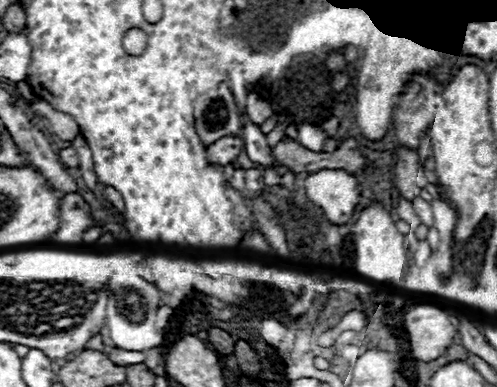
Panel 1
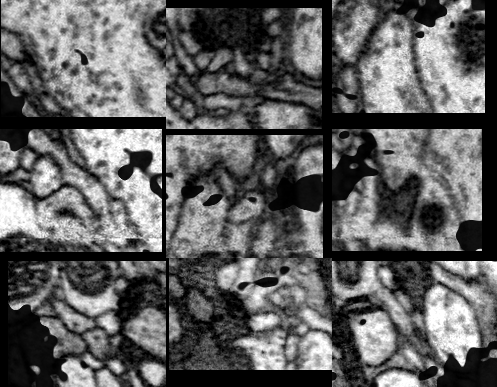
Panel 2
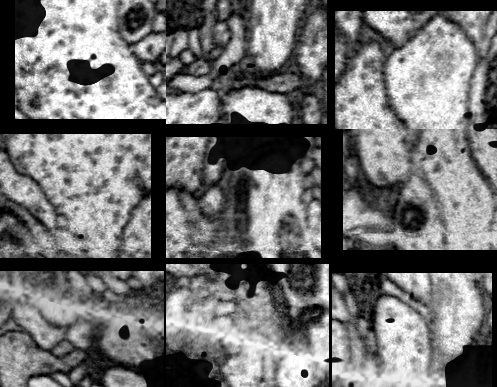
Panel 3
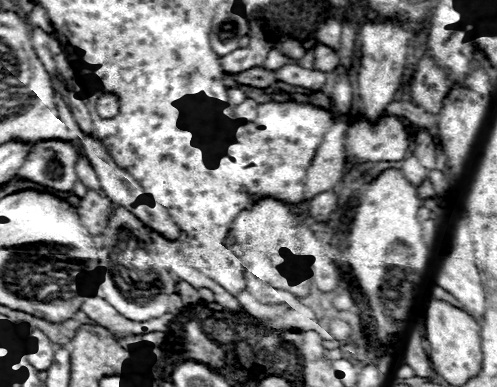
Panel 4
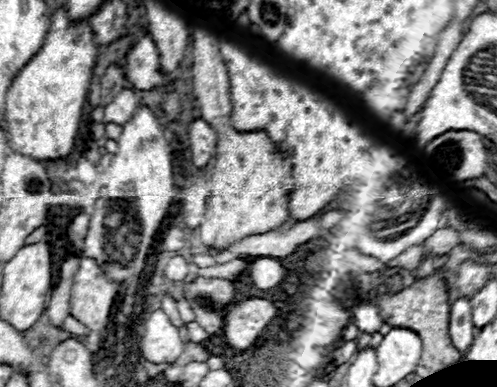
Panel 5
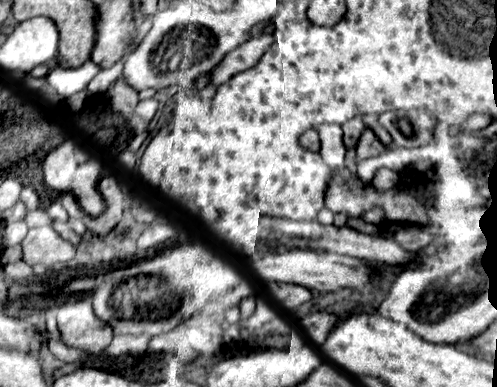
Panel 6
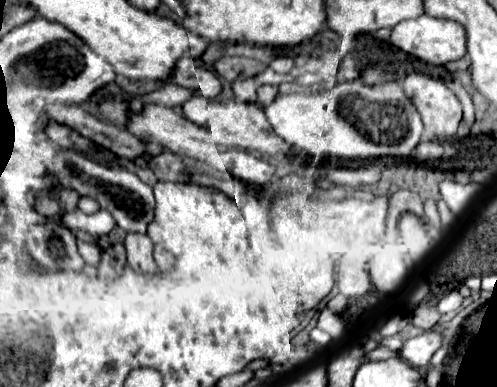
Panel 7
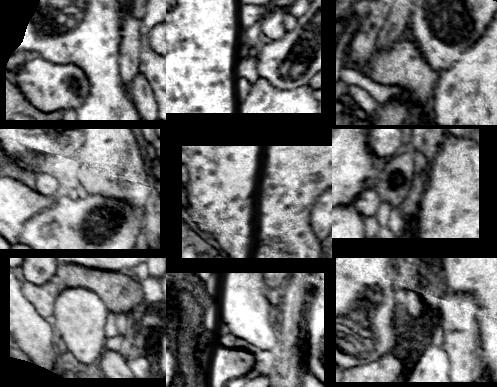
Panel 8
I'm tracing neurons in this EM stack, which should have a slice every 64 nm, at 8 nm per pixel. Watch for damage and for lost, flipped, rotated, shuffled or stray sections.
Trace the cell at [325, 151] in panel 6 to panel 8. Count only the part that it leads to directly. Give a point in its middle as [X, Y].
[246, 69]

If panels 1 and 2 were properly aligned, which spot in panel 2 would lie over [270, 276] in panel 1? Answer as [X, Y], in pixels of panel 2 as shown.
[209, 246]

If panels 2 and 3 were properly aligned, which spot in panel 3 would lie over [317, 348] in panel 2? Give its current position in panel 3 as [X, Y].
[293, 371]

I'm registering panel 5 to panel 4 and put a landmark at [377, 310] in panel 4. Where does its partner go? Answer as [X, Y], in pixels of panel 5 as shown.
[143, 244]

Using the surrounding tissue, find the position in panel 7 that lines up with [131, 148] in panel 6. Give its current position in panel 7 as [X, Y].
[338, 302]

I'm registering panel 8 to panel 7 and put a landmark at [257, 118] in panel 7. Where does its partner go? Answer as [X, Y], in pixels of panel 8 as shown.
[342, 190]

